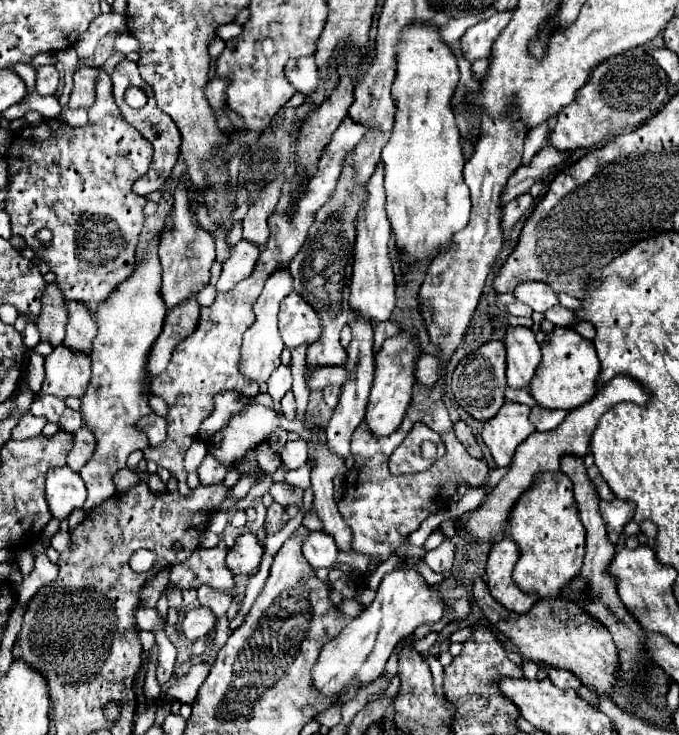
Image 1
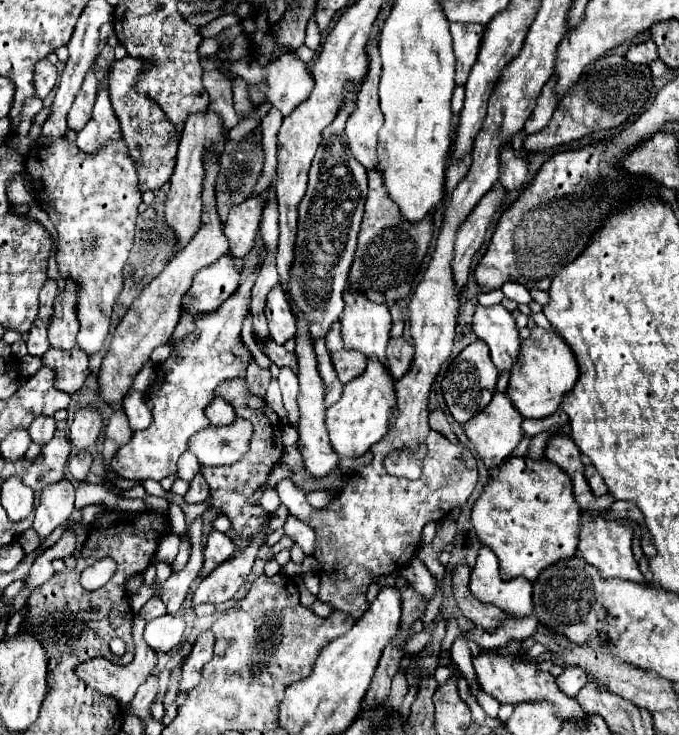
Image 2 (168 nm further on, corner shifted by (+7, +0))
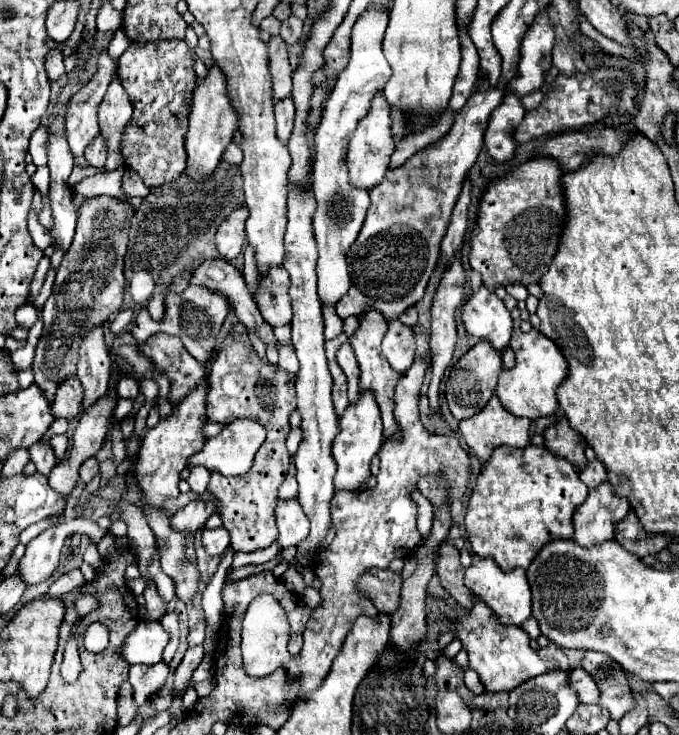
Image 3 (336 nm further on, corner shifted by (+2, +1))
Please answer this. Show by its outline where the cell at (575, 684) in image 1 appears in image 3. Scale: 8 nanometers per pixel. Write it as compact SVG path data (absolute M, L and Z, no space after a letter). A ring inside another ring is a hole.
M582 668L572 670L570 682L572 682L574 690L578 692L580 702L584 702L584 704L598 704L598 698L600 698L598 684L594 682L594 678L590 678L590 674L586 674L586 670L582 670Z

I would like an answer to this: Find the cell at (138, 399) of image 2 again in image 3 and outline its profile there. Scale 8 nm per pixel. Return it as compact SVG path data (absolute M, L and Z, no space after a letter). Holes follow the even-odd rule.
M118 376L116 392L118 392L118 396L122 396L122 398L134 400L136 394L138 394L138 384L136 384L136 380L132 380L132 378L128 378L128 376Z

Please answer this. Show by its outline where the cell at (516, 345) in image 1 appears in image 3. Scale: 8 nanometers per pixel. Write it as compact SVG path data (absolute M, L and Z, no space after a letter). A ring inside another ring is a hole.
M484 286L472 290L460 308L460 316L468 334L486 338L498 352L508 346L512 336L512 318L504 302L494 292L488 292Z

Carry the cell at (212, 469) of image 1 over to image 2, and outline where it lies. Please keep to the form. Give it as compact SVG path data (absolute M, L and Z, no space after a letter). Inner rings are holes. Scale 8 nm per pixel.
M197 473L197 477L191 481L189 491L185 495L187 503L201 503L209 497L209 485L205 483L205 477L201 473Z

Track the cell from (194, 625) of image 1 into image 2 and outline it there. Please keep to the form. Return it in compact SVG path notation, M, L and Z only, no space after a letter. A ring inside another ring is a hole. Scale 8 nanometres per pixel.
M163 615L147 623L145 627L145 641L153 651L173 651L185 639L187 623L179 615Z

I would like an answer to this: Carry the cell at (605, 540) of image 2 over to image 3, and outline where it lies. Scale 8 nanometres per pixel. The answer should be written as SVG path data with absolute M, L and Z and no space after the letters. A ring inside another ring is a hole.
M602 482L588 492L588 498L578 506L572 516L574 542L580 546L596 546L614 540L614 524L630 510L626 498L616 496L612 484Z

